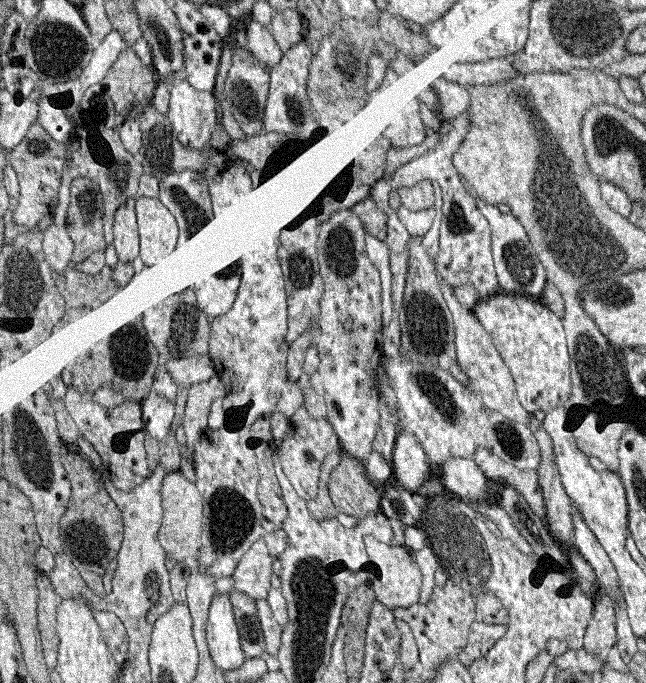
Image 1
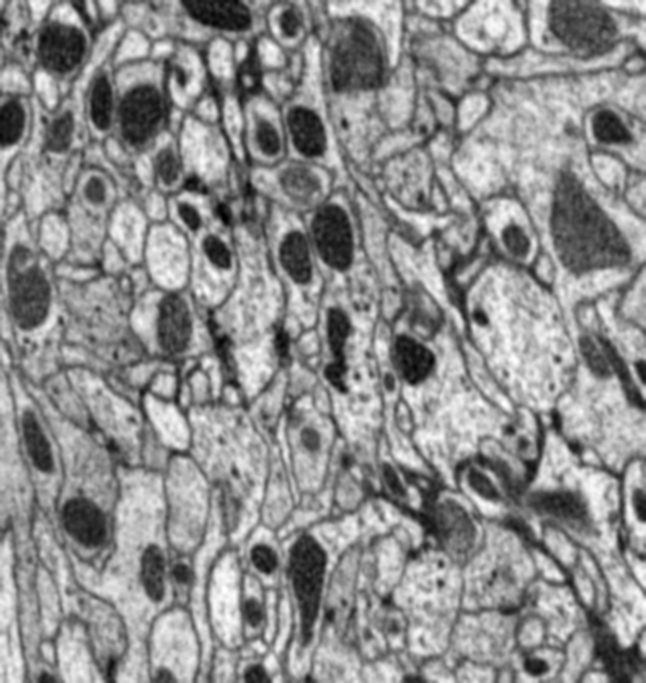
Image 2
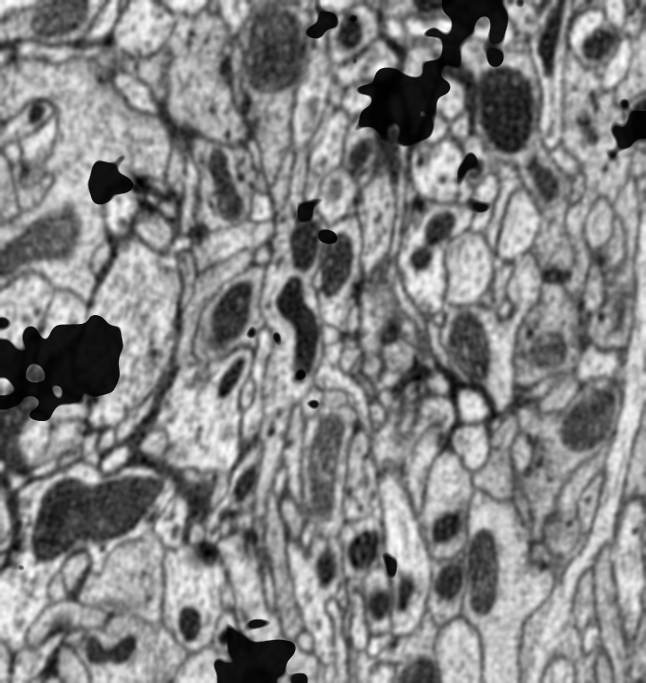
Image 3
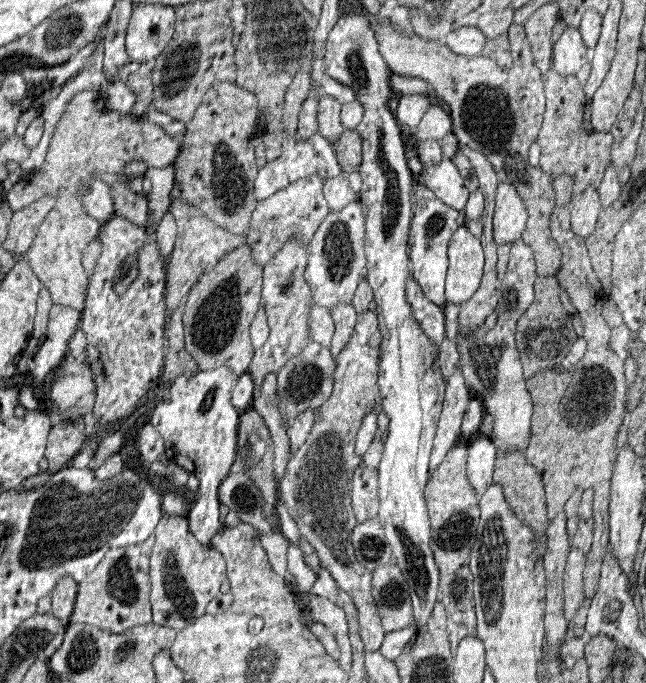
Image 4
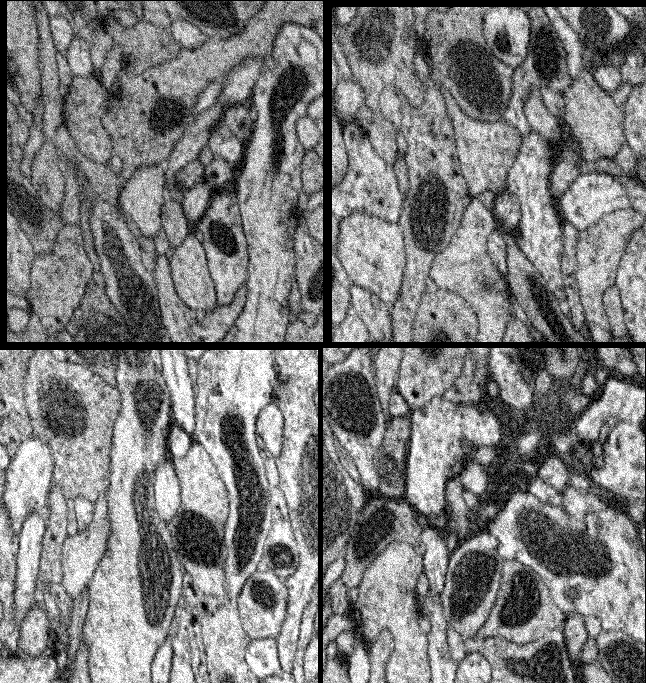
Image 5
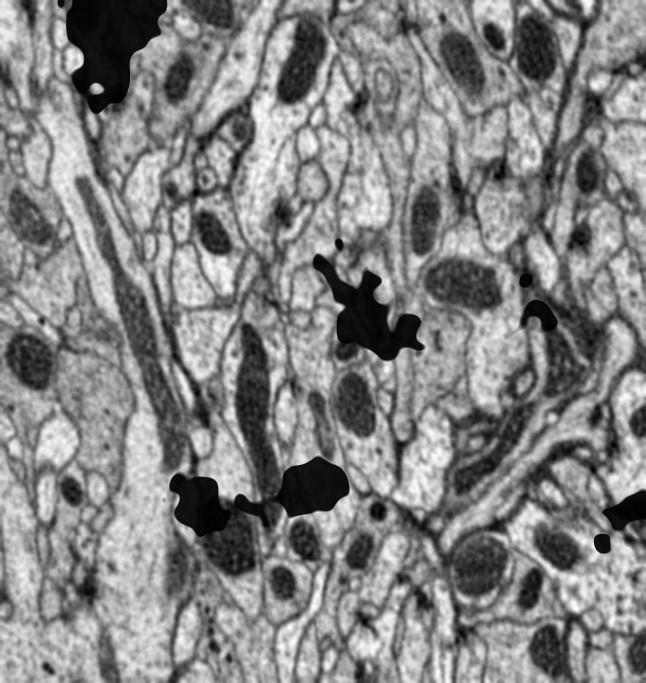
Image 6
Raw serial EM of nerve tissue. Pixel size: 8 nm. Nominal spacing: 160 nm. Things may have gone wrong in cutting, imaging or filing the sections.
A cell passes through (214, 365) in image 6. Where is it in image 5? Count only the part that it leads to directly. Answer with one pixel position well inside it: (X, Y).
(206, 332)

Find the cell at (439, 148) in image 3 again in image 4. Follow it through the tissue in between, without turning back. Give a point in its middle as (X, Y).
(446, 182)

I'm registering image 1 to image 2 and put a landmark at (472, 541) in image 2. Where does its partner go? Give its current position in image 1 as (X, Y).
(489, 556)

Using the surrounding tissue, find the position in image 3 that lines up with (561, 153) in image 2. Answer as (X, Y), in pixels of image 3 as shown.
(85, 145)

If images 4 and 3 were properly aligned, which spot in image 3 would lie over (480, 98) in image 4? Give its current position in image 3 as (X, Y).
(490, 86)

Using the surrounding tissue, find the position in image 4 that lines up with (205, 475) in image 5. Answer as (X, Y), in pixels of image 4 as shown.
(437, 472)

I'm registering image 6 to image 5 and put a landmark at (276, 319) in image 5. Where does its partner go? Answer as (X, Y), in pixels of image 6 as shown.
(269, 320)

